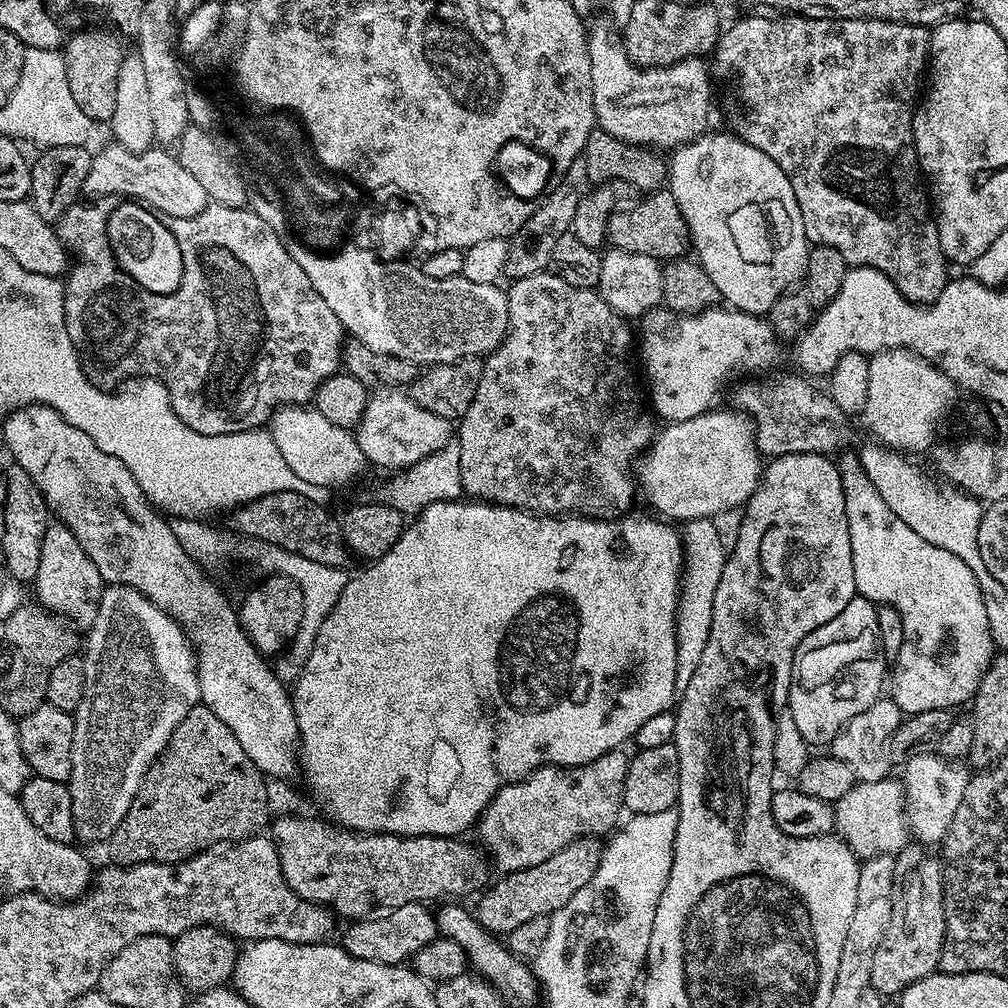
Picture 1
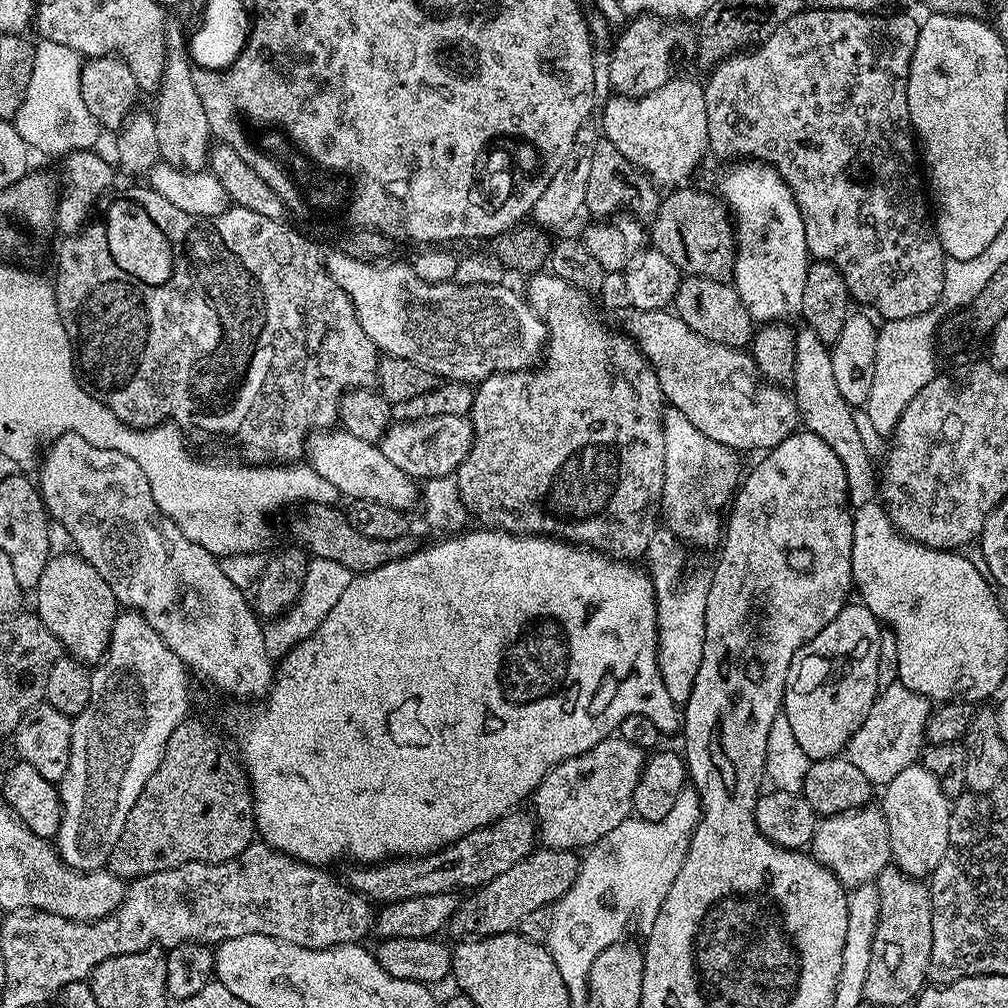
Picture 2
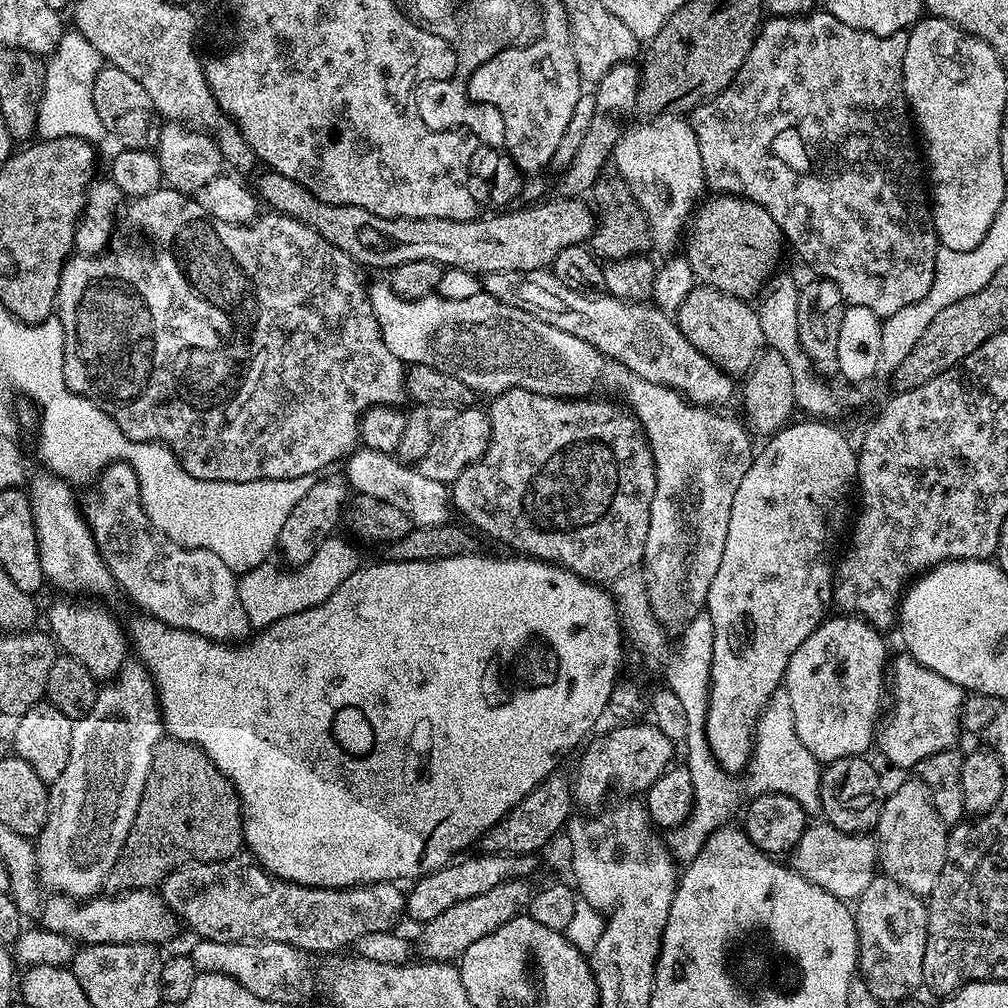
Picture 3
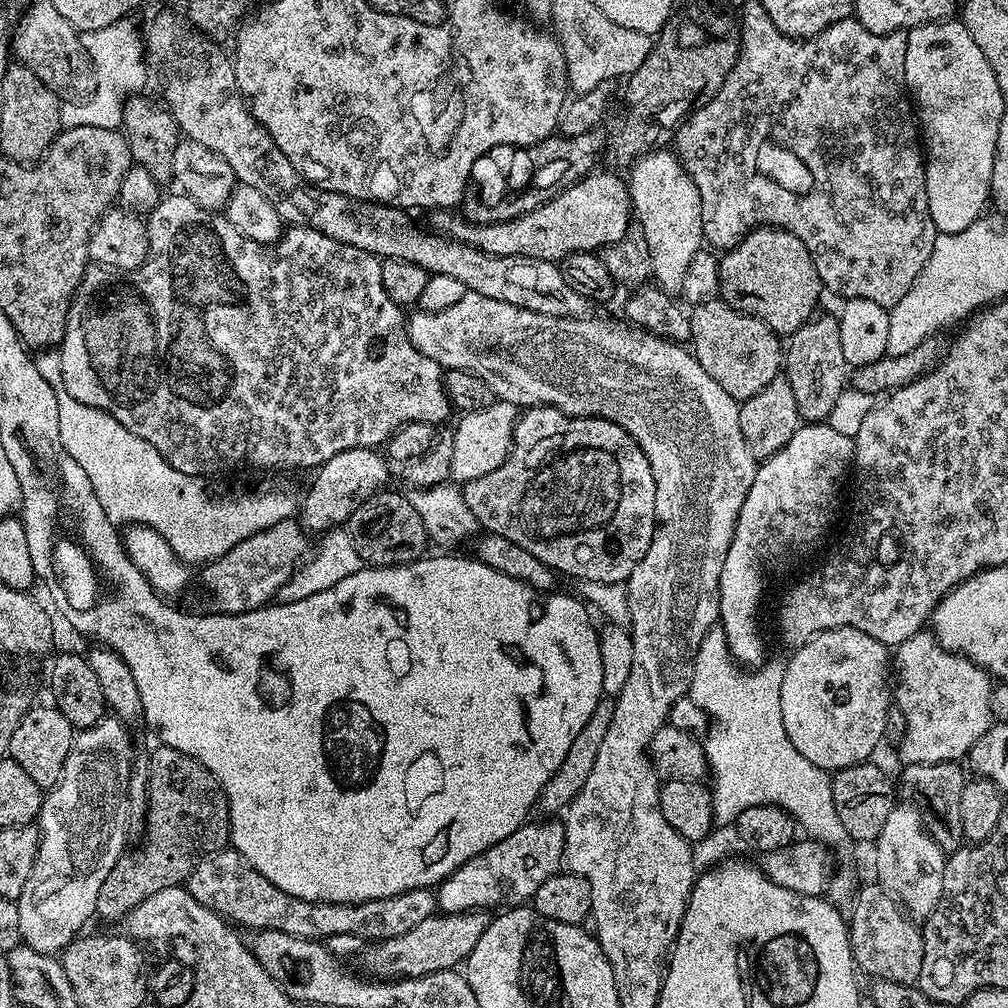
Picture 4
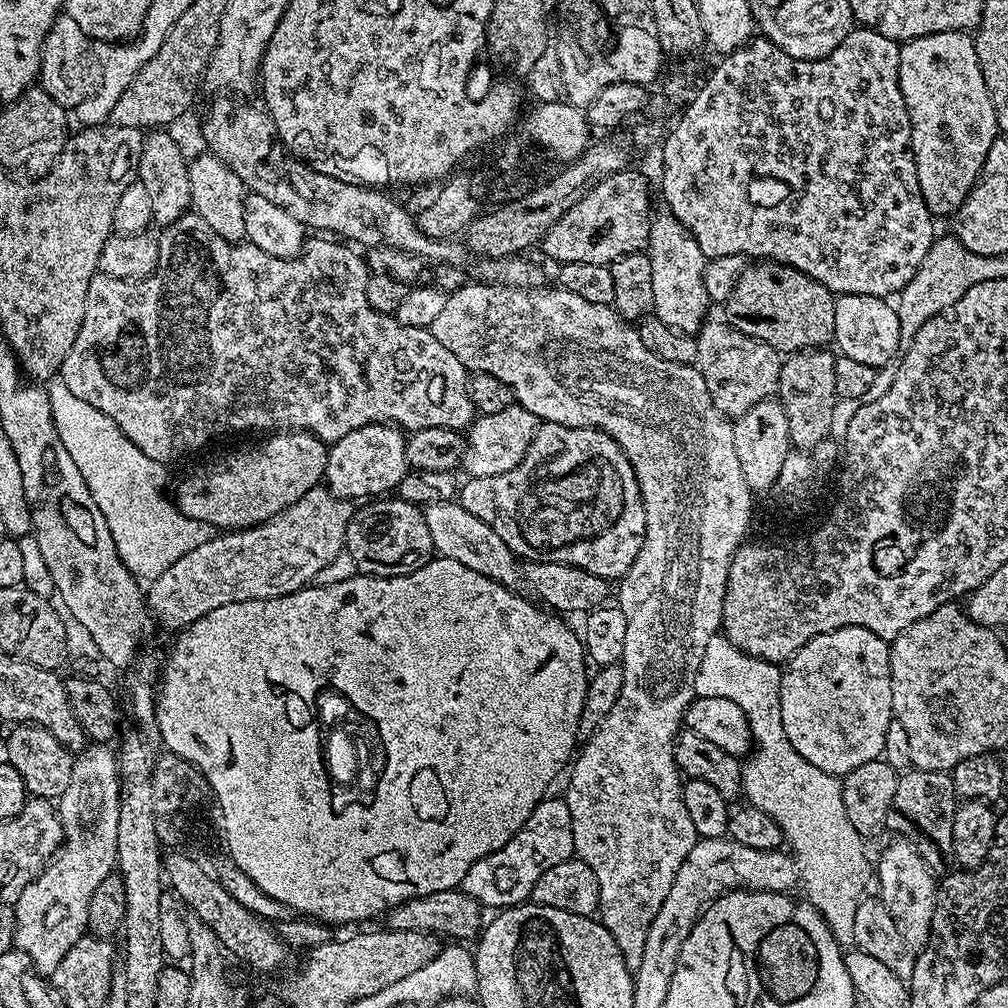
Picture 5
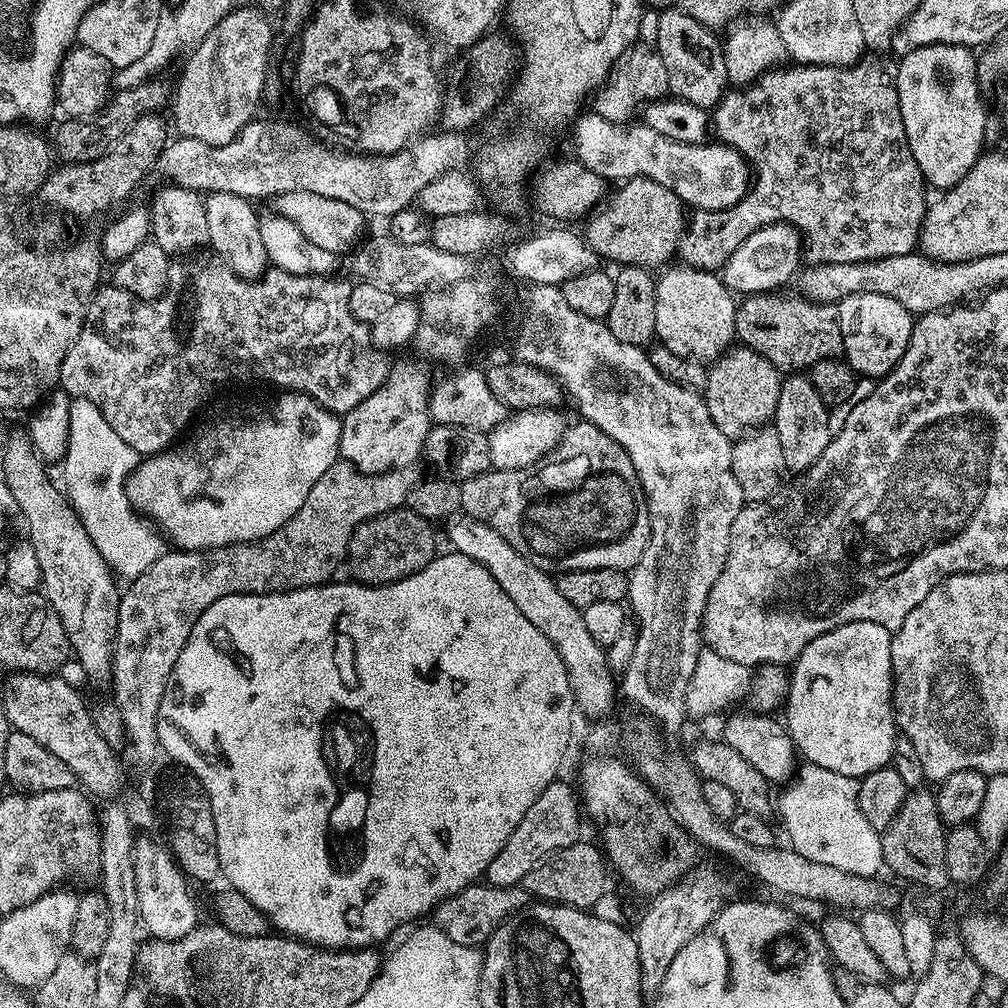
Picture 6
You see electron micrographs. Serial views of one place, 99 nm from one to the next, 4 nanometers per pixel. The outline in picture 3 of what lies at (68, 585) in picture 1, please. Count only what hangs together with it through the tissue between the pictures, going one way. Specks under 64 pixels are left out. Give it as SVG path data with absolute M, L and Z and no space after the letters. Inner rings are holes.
M80 598L60 599L64 600L56 600L49 606L49 626L47 625L59 651L82 662L82 666L86 666L86 670L90 670L90 674L98 682L108 682L119 676L130 652L125 629L124 632L120 629L119 622L100 605L103 603L85 602Z

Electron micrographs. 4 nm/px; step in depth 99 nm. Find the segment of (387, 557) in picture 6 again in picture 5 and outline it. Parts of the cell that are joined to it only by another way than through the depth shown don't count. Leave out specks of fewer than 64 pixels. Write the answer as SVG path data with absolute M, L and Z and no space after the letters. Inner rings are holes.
M376 498L371 502L365 503L368 504L365 508L357 507L352 521L348 523L344 546L350 554L350 558L354 558L356 571L359 575L401 576L402 574L410 574L414 570L426 566L434 559L430 526L426 526L426 518L423 511L410 500L399 498L388 499L392 498Z

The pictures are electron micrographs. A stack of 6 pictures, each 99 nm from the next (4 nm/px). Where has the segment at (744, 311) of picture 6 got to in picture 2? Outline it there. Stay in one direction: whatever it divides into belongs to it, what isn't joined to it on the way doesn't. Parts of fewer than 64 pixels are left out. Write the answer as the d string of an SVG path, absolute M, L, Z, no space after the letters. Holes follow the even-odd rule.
M692 186L669 191L661 199L660 208L650 221L650 244L674 262L681 274L719 280L732 267L734 228L724 201L713 193L712 196L708 192L695 192Z

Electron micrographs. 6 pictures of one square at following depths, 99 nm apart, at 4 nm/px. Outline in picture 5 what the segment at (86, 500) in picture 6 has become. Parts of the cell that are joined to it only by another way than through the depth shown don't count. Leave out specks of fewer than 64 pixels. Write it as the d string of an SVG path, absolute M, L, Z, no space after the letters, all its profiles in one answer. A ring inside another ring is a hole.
M63 379L47 381L46 391L62 446L70 450L78 474L82 474L90 494L94 494L94 502L98 502L106 526L110 526L110 538L114 538L118 558L122 558L126 570L130 570L137 581L156 580L158 574L170 570L182 554L190 554L190 550L198 550L202 542L212 539L211 524L190 518L176 507L169 493L168 496L164 493L169 471L165 465L154 462L154 458L146 458L102 410L70 394Z

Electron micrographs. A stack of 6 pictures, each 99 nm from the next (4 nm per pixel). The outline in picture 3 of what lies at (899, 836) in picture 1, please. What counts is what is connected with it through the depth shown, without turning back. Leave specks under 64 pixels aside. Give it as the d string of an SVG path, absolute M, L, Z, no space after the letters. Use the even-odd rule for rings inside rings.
M827 822L809 826L790 853L790 866L802 878L814 882L839 900L855 900L873 880L878 868L879 849L877 841L863 833L837 830Z

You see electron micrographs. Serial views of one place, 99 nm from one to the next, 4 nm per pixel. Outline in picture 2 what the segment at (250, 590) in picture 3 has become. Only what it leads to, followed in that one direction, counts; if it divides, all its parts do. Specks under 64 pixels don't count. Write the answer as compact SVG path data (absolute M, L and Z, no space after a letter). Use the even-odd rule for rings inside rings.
M313 559L308 565L306 582L302 586L296 603L286 609L281 616L269 619L263 625L268 657L274 662L278 662L290 650L294 650L294 646L298 646L298 642L302 642L314 630L318 630L322 618L326 618L326 614L330 614L330 610L334 610L338 598L342 598L342 590L346 590L346 586L350 586L353 575L353 572L346 570L346 566L342 566L338 562Z

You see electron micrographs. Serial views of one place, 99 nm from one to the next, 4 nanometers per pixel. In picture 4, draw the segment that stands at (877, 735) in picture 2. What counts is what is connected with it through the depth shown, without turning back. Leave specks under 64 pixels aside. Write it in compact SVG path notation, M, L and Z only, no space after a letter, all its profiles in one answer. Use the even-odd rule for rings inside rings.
M918 631L895 649L894 676L894 704L902 710L906 718L904 741L898 745L898 752L904 764L963 761L974 742L978 742L978 738L982 738L982 734L986 734L986 730L994 723L990 710L993 677L967 656L945 650L931 631Z

